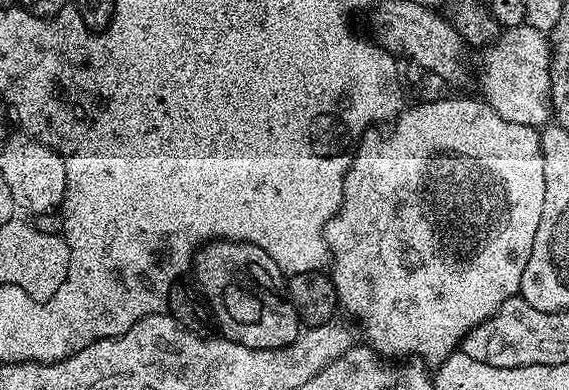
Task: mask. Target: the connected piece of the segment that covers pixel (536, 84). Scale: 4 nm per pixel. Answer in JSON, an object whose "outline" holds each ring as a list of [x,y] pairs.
{"outline":[[[525,25],[505,28],[498,38],[485,48],[482,59],[482,91],[484,102],[504,121],[528,125],[535,129],[549,124],[552,119],[550,105],[550,61],[552,48],[547,32]]]}

